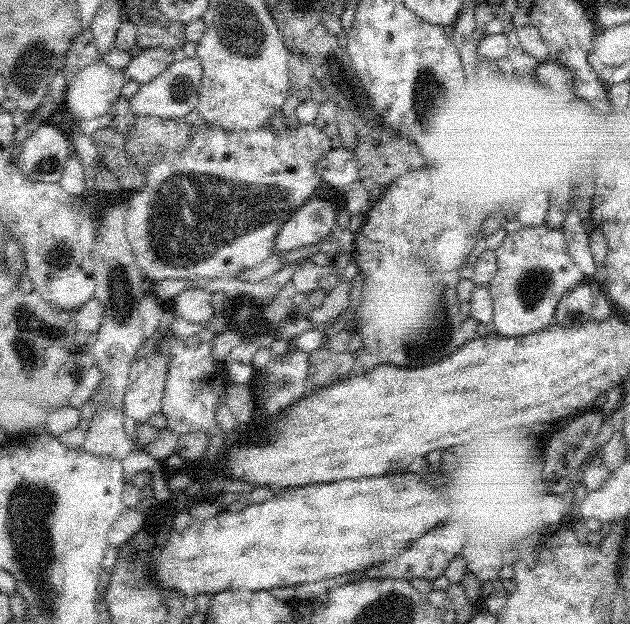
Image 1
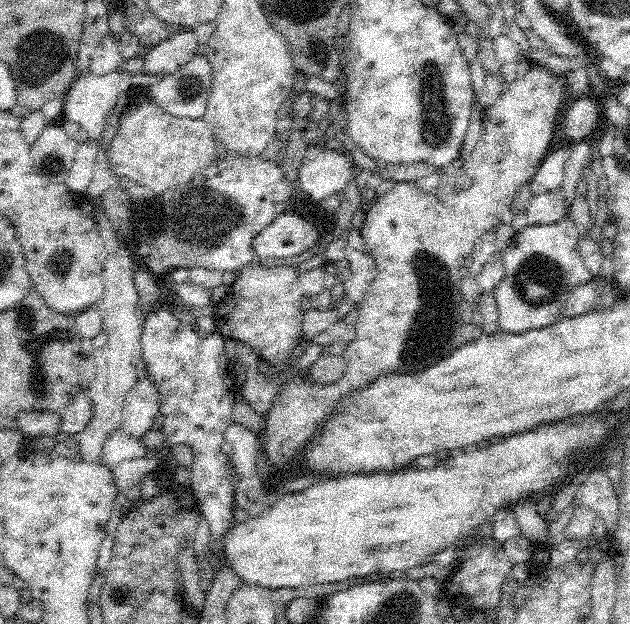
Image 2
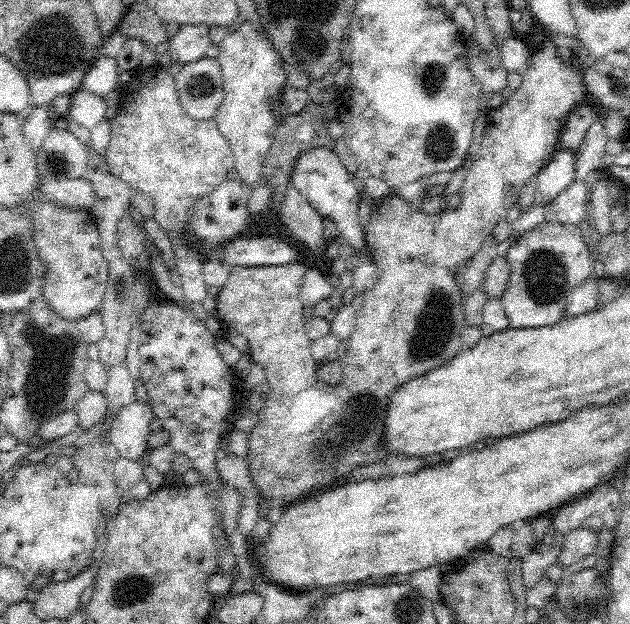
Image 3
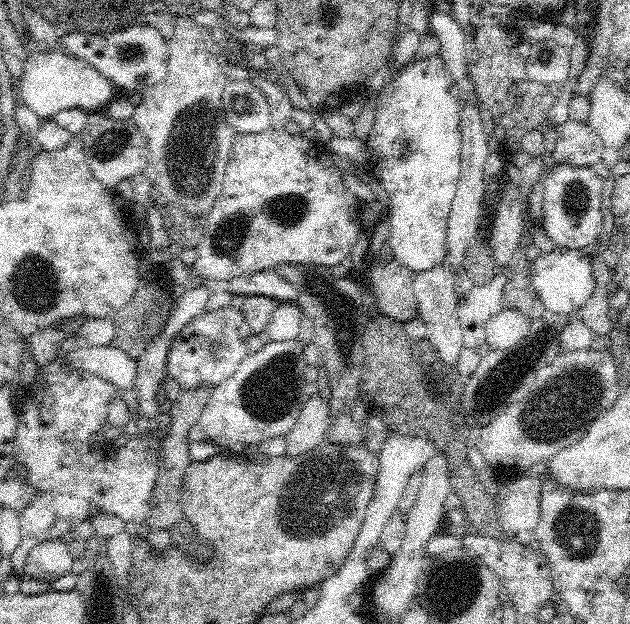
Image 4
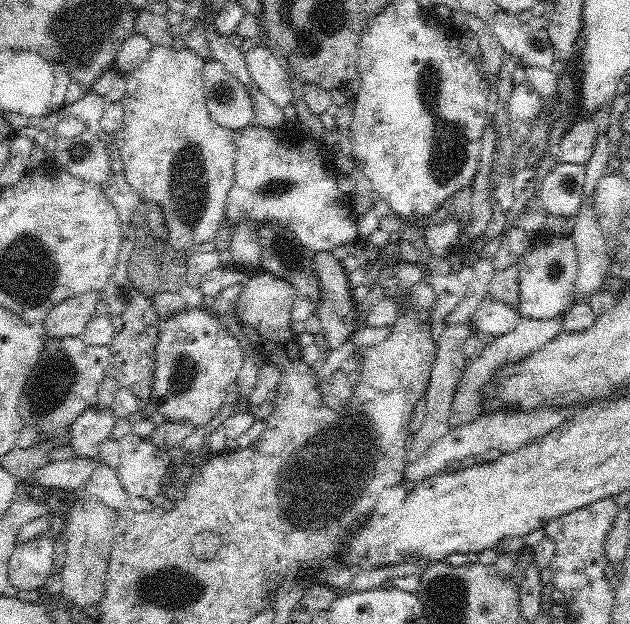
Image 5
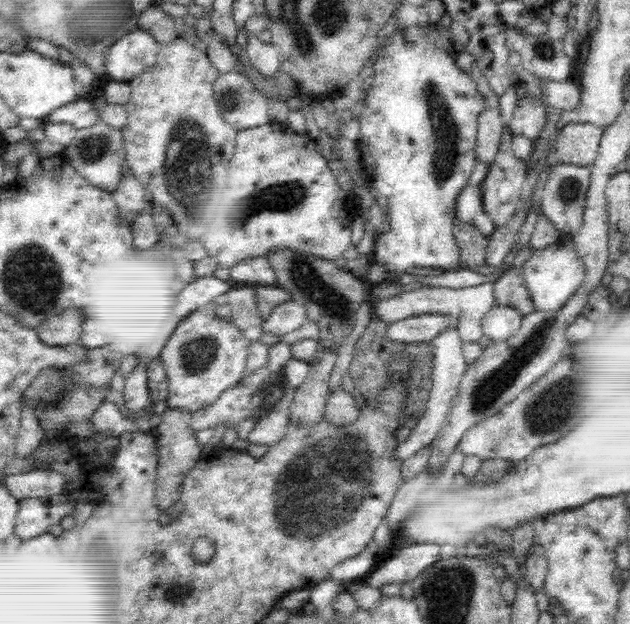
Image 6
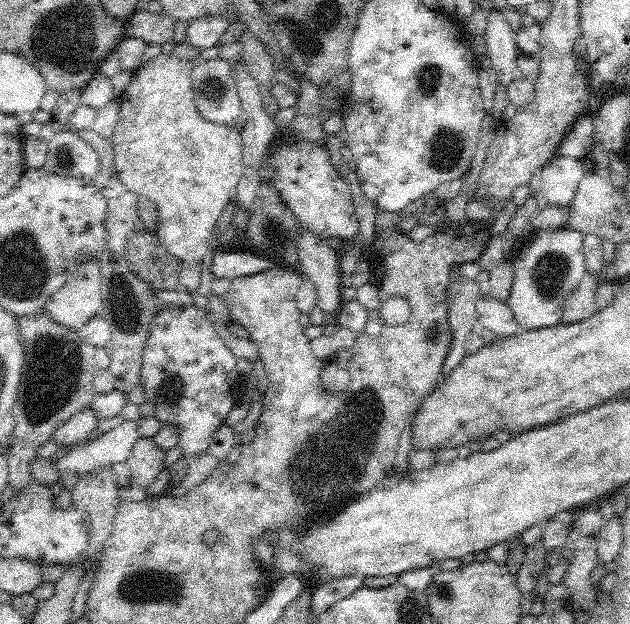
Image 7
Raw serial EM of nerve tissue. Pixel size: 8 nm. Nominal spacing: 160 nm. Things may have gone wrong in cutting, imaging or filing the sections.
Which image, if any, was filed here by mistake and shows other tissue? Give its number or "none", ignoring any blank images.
none

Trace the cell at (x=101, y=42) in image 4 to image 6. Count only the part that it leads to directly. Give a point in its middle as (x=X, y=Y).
(x=134, y=53)

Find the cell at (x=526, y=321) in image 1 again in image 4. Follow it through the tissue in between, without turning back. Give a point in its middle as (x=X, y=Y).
(x=563, y=279)

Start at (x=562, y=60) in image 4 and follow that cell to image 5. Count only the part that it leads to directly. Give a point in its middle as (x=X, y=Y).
(x=531, y=47)

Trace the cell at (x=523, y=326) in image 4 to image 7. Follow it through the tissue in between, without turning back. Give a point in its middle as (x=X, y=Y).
(x=496, y=316)

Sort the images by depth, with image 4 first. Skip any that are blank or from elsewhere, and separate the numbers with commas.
4, 6, 5, 7, 3, 2, 1

